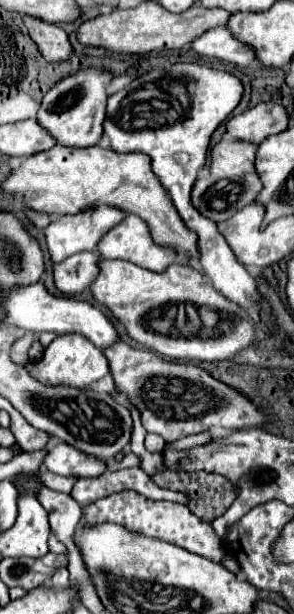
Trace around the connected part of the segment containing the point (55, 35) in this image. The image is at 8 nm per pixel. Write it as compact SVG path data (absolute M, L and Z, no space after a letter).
M25 17L25 21L27 21L27 27L31 29L31 39L35 41L45 61L49 63L69 61L73 49L67 33L61 27L45 23L41 19L33 19L33 17Z

